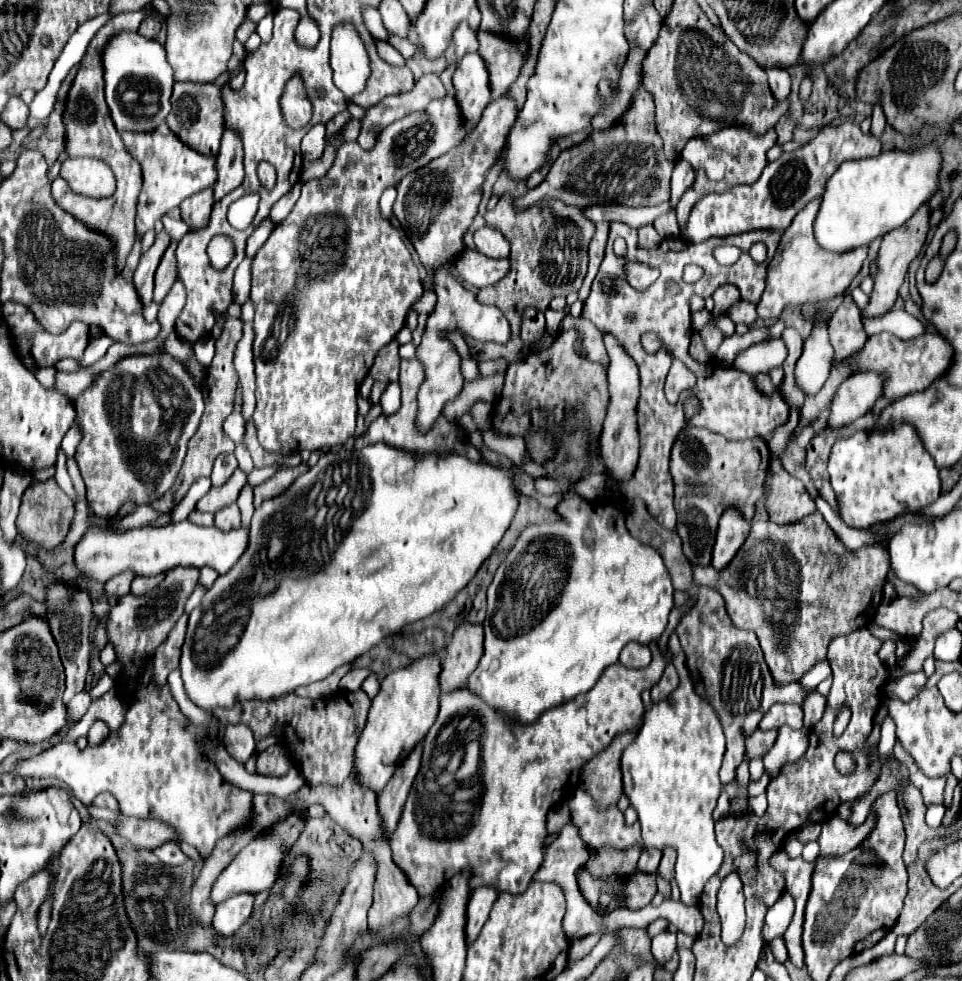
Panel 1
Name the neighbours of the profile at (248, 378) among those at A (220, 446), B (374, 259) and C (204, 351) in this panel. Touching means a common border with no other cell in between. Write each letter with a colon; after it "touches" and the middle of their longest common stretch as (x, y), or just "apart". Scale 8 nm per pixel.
A: touches (234, 354)
B: touches (254, 368)
C: apart

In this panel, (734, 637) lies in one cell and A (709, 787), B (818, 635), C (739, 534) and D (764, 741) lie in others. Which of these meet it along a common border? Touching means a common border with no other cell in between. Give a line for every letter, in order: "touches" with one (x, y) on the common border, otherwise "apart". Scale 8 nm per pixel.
A: touches (706, 701)
B: touches (745, 630)
C: apart
D: touches (744, 741)

